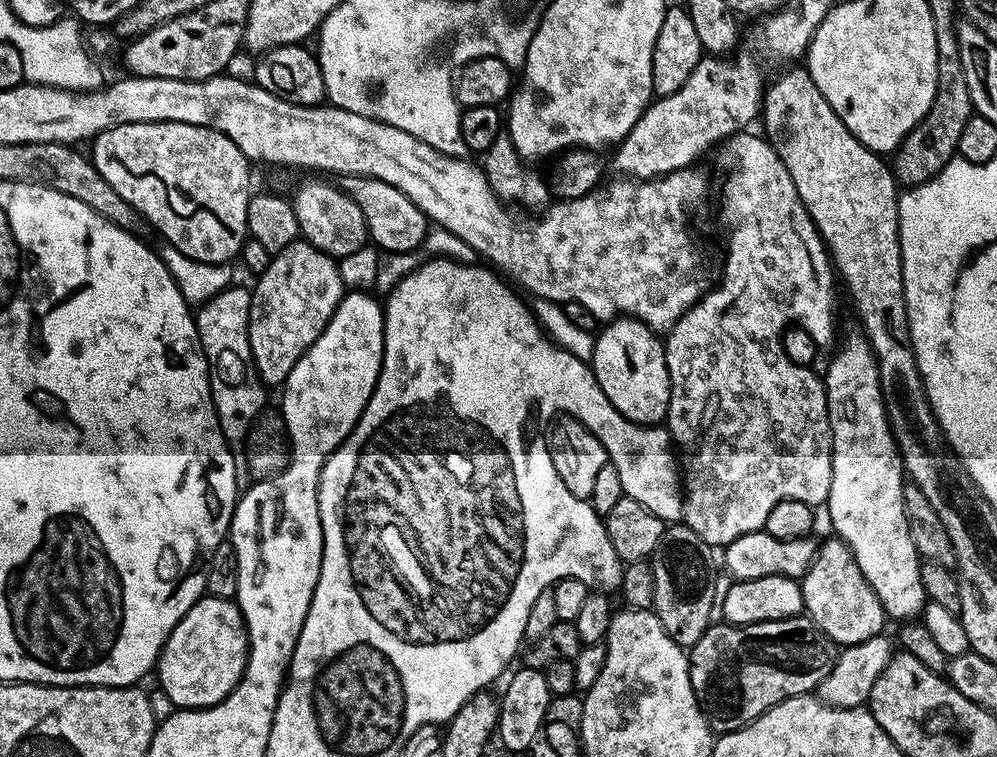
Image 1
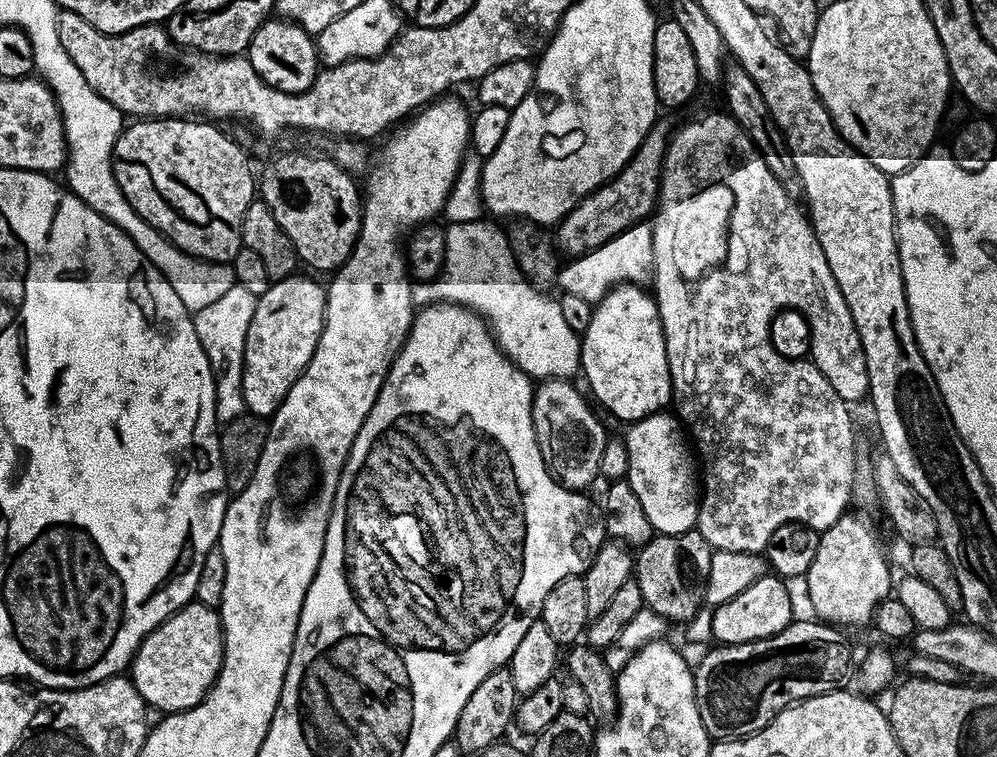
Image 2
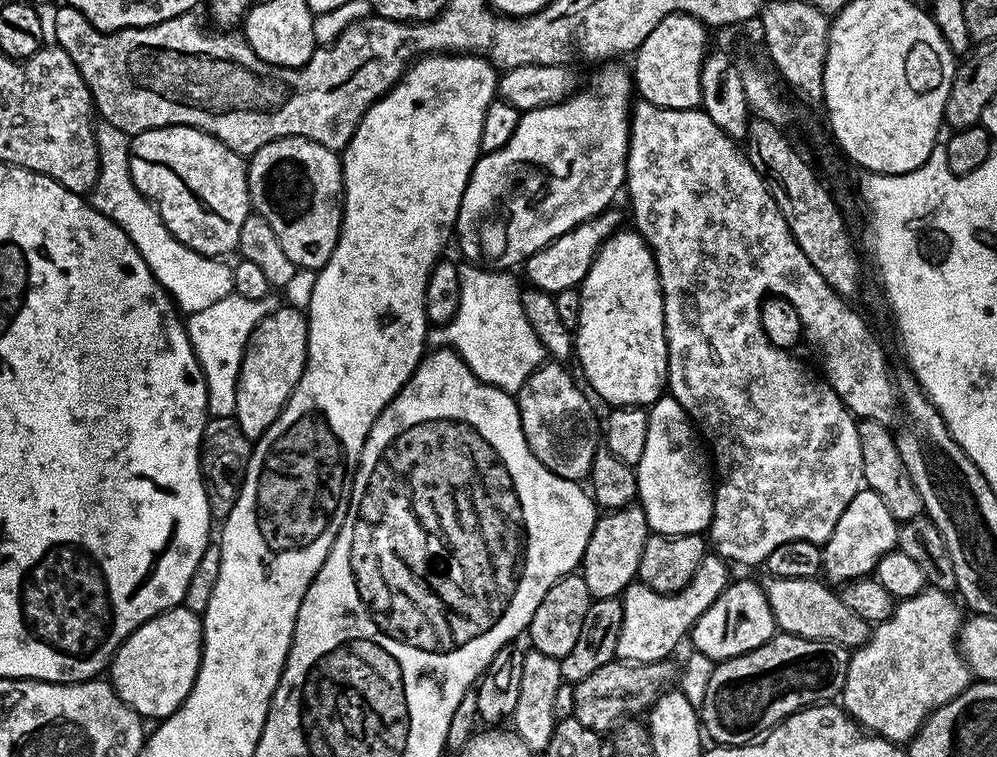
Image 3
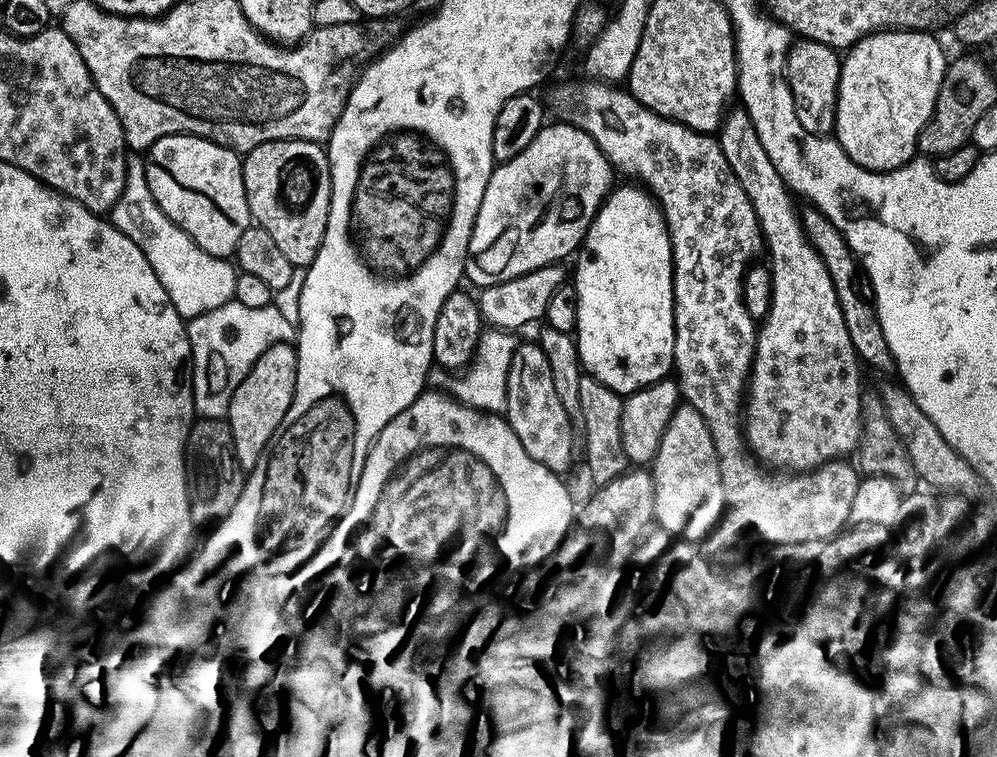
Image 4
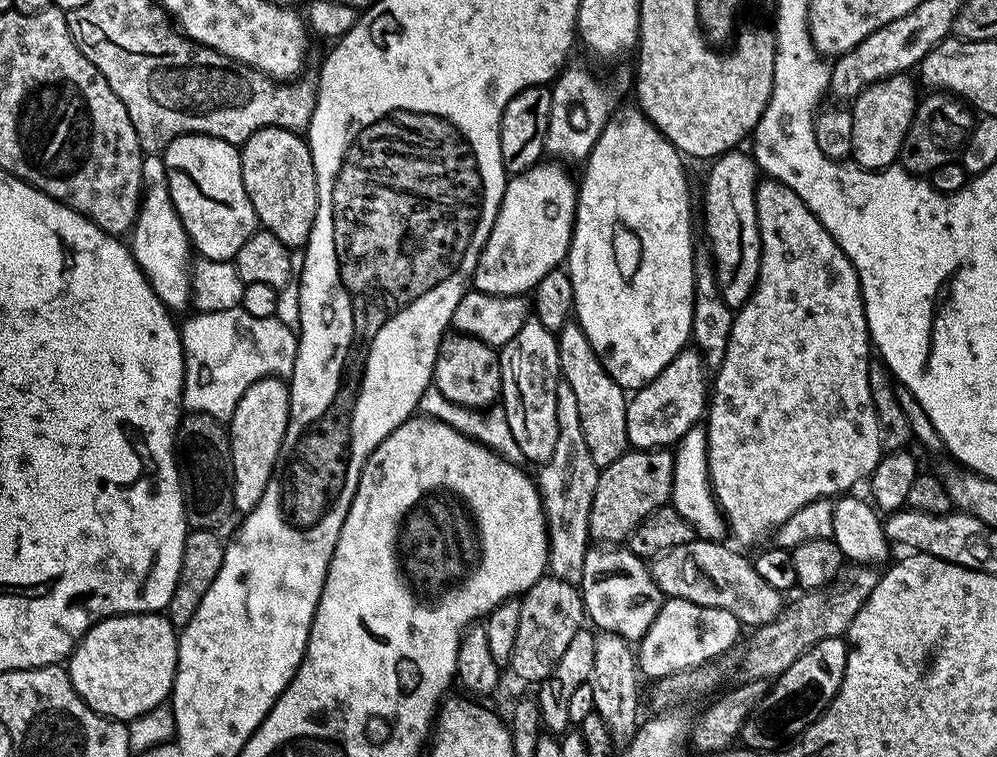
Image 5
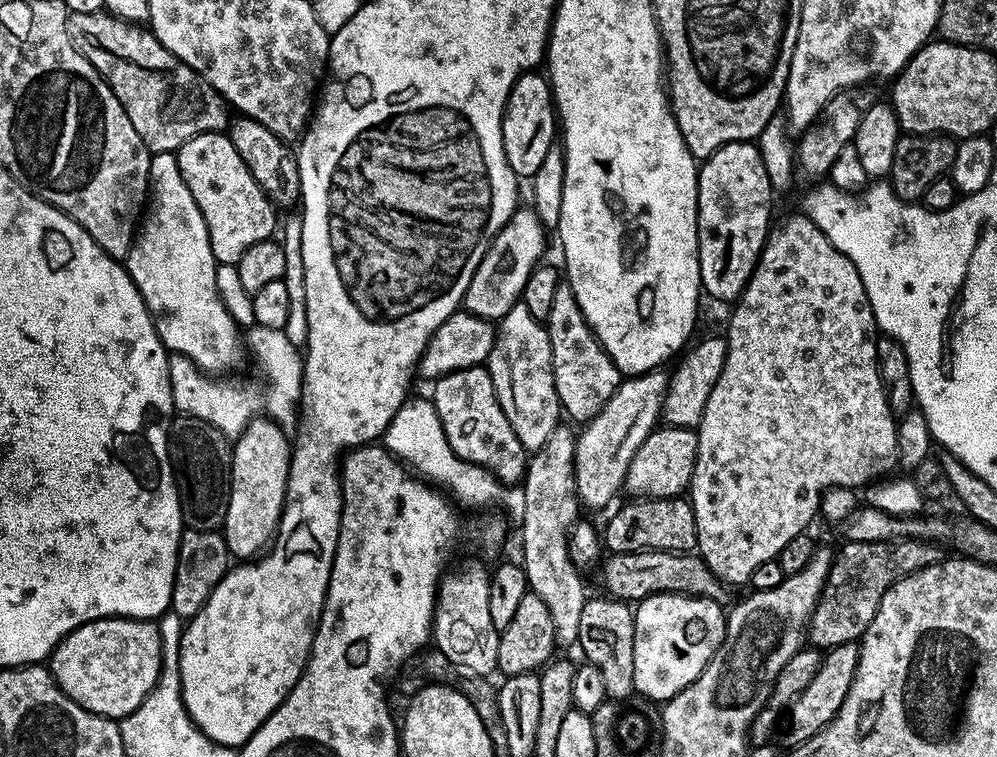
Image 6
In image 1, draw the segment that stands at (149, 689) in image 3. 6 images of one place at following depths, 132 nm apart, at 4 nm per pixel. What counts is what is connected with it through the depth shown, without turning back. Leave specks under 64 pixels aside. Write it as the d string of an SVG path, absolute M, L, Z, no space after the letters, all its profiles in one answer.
M205 594L199 602L190 606L182 622L178 622L178 626L174 626L174 630L168 635L168 640L160 651L160 659L156 661L154 676L160 679L159 691L164 692L177 709L209 708L222 702L236 688L247 661L248 631L235 599L214 598Z

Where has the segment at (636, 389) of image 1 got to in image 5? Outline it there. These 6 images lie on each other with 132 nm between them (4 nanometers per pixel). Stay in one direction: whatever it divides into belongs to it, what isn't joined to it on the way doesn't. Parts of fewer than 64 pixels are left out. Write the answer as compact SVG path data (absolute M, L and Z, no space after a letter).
M636 123L637 125L618 124L609 127L603 139L595 145L594 151L591 153L591 155L593 154L592 161L588 164L588 173L586 171L583 173L580 190L580 217L576 223L576 233L572 239L572 245L568 251L566 275L574 290L574 324L575 327L580 327L579 335L587 344L590 354L594 354L594 362L598 362L598 366L602 366L602 374L606 374L606 378L613 380L621 390L631 390L641 388L646 382L650 382L650 378L654 378L654 374L658 374L673 358L685 351L684 332L688 328L688 311L690 310L688 295L692 281L692 263L689 260L685 200L677 169L672 169L672 160L668 157L667 150L669 151L669 149L663 143L653 139L639 123Z

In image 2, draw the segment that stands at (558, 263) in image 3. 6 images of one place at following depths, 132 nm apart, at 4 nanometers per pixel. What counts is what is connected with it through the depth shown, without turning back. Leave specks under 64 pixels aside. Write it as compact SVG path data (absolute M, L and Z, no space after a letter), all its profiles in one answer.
M660 126L653 127L624 169L613 180L584 197L574 206L574 210L566 213L563 220L555 225L554 244L563 255L565 252L565 257L586 254L589 248L597 248L610 242L610 238L622 234L630 226L647 221L653 215L652 204L654 208L658 200L660 169L664 163L668 141L669 137L666 132L664 136Z

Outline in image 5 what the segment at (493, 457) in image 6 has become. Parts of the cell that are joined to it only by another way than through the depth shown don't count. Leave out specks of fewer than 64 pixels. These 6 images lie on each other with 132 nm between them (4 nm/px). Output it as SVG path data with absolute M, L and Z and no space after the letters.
M449 322L442 330L436 361L432 371L432 383L437 384L443 392L454 400L467 402L484 402L497 391L500 382L500 361L497 349L488 340L481 339L475 333L462 327L459 323Z

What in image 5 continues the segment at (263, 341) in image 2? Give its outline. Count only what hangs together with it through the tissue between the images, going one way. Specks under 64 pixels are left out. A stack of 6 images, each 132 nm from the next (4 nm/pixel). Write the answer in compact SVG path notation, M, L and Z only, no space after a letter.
M266 375L255 380L238 399L230 417L230 431L234 446L236 463L236 481L240 499L252 502L265 491L267 482L274 472L278 459L280 443L284 440L284 431L288 421L288 407L292 401L292 382L287 376Z

